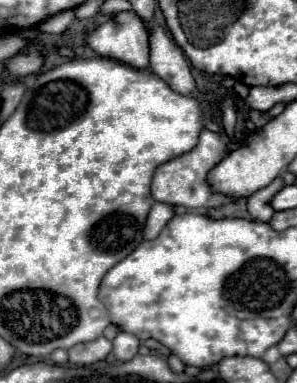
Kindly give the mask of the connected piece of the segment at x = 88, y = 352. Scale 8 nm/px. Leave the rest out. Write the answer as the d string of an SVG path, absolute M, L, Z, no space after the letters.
M101 336L93 342L85 342L85 344L77 344L69 350L69 362L71 364L95 364L99 360L103 360L107 354L111 352L111 342Z

